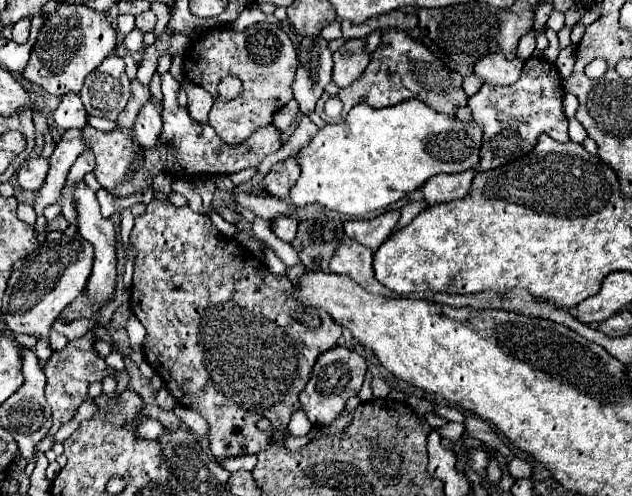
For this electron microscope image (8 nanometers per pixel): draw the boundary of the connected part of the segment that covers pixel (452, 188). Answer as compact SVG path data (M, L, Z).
M467 169L463 173L443 173L431 177L423 185L423 195L429 205L433 203L449 203L455 199L463 199L471 187L475 177L475 169Z

